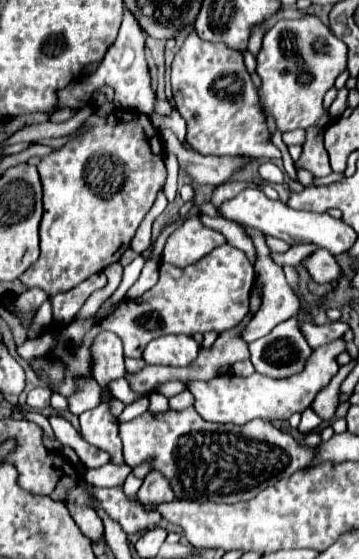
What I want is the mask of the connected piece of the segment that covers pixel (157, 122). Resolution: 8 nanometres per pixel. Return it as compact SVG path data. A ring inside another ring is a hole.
M172 109L170 115L154 113L154 115L152 115L152 123L154 123L154 127L160 129L160 131L162 131L162 129L172 129L180 141L186 139L186 129L188 129L188 127L186 127L184 117L182 117L176 109Z

